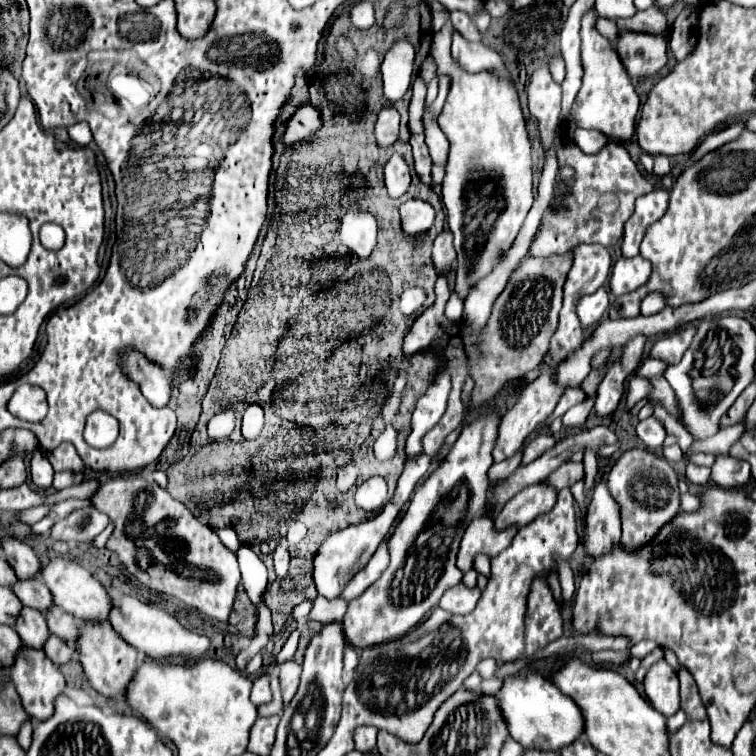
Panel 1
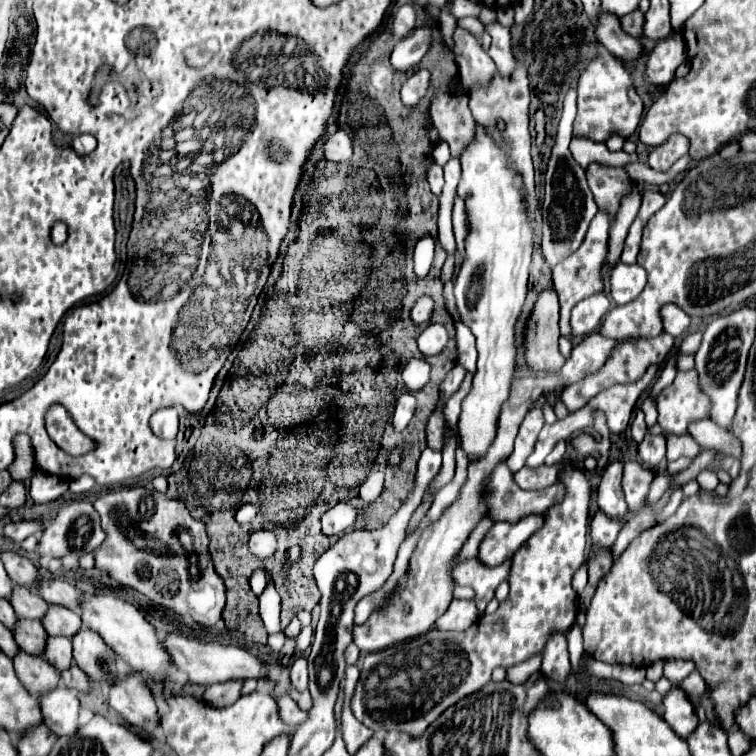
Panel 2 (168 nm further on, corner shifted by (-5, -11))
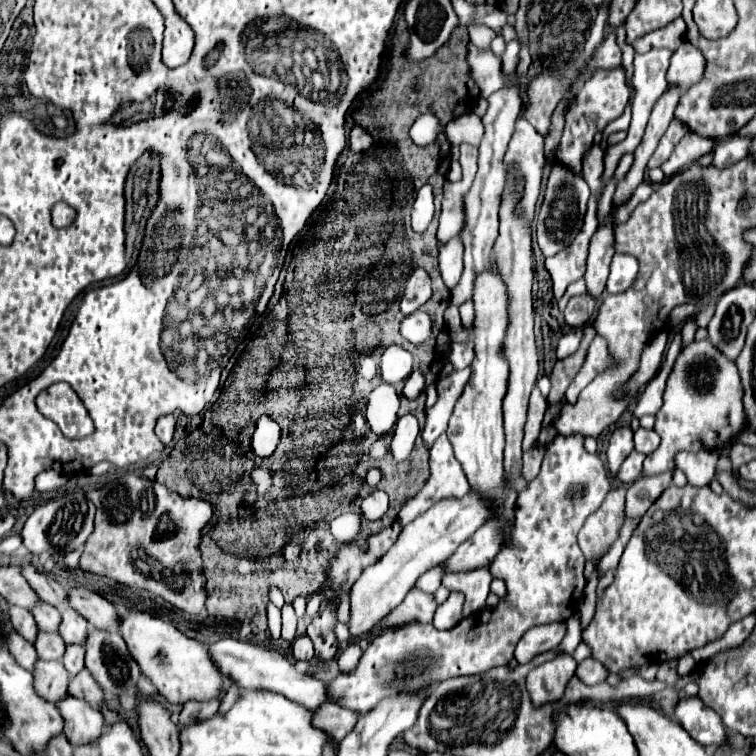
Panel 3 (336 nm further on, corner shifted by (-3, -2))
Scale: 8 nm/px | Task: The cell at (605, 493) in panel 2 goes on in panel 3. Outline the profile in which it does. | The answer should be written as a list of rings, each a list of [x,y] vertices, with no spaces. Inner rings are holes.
[[[618,428],[616,432],[612,432],[610,442],[608,442],[608,450],[606,450],[608,470],[610,470],[612,480],[618,480],[618,470],[632,450],[634,450],[634,442],[632,442],[630,428]]]

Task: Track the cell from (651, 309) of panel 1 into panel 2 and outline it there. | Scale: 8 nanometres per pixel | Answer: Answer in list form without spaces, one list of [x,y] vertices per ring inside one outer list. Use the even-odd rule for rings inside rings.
[[[670,304],[661,311],[663,330],[675,338],[683,336],[690,327],[690,317],[677,305]]]

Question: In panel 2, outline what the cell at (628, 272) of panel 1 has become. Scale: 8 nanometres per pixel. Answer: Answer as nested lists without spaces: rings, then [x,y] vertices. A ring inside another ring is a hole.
[[[618,263],[612,269],[610,289],[612,289],[612,299],[616,305],[626,305],[634,301],[644,289],[644,285],[646,285],[646,271],[638,263],[634,265]]]

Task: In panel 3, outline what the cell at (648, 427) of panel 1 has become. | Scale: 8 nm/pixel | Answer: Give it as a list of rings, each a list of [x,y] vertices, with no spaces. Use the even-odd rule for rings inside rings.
[[[638,428],[634,432],[634,444],[636,444],[636,450],[642,452],[642,454],[650,454],[658,448],[660,444],[660,436],[654,432],[654,430],[646,430],[646,428]]]

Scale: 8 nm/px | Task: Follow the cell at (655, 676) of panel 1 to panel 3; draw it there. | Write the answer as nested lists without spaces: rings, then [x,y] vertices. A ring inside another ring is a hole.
[[[680,698],[674,718],[702,746],[720,746],[726,740],[726,728],[722,720],[700,698]]]

